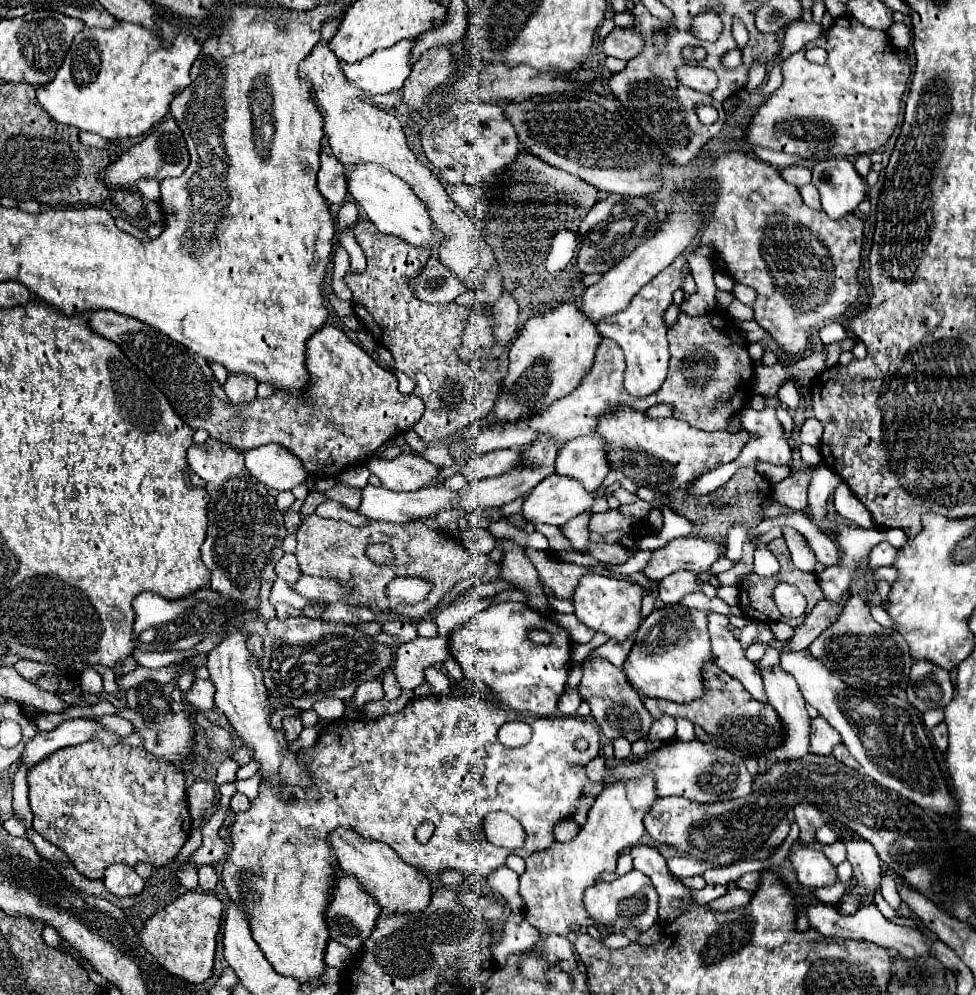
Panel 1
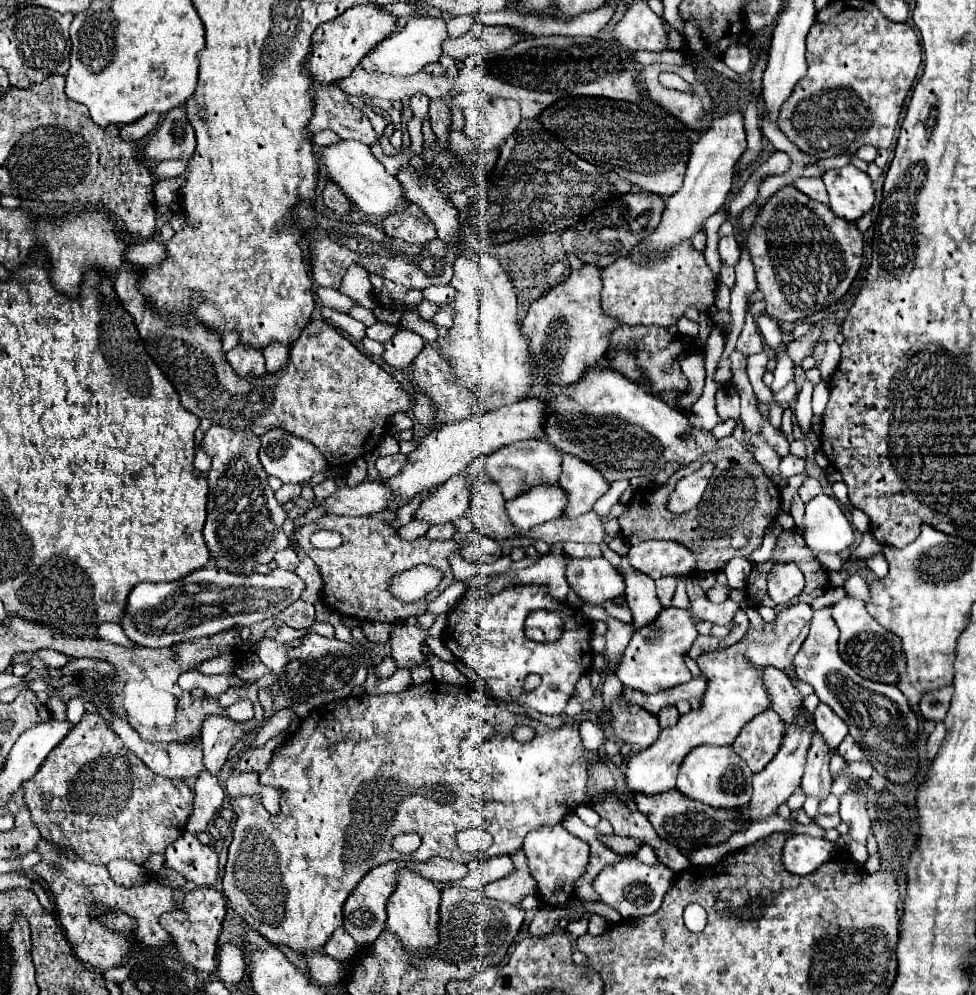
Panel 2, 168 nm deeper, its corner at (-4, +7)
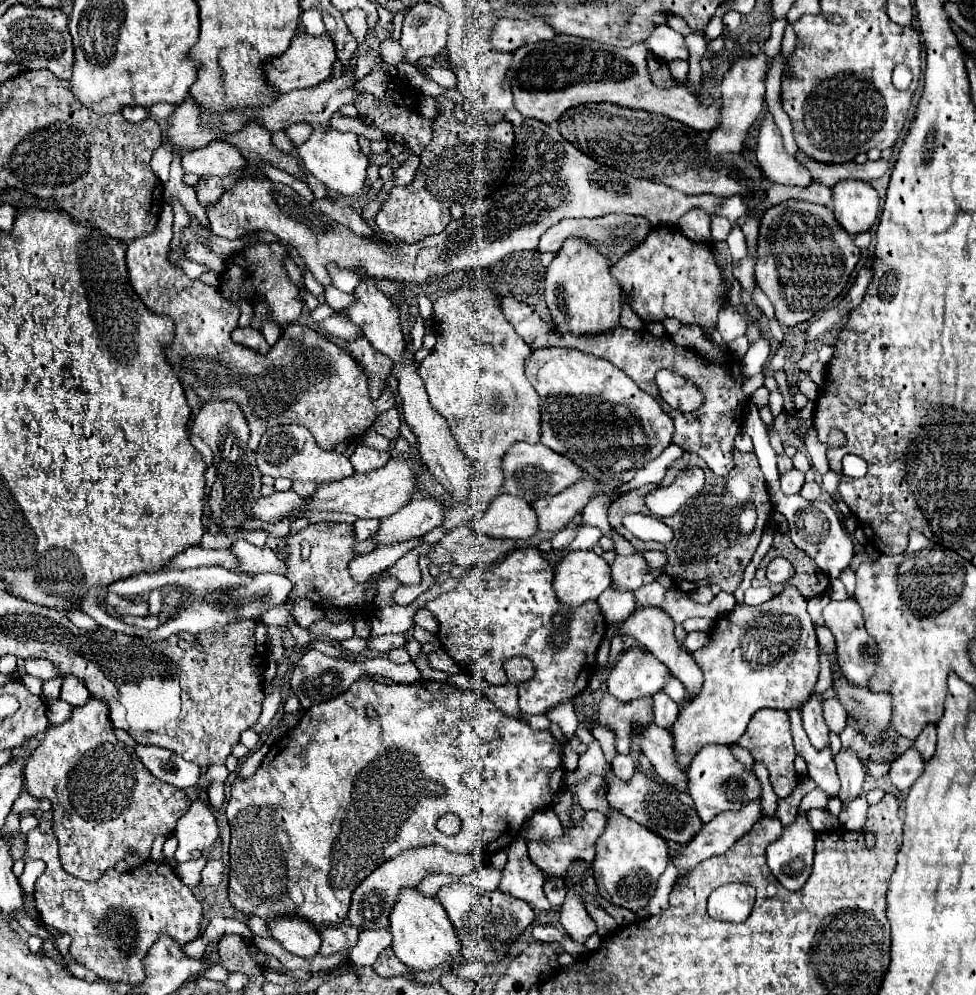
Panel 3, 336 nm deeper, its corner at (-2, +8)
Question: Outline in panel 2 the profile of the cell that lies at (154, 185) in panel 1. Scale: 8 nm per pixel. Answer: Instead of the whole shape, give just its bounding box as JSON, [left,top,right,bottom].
[152,162,186,180]

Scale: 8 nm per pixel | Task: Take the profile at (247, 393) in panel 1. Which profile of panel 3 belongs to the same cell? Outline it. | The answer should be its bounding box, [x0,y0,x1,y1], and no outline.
[234,327,270,353]

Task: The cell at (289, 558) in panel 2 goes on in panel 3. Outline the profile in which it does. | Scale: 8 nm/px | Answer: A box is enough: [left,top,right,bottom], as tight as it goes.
[230,539,286,575]

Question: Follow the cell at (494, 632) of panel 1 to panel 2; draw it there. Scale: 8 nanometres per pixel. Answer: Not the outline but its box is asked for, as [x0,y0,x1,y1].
[442,586,592,714]

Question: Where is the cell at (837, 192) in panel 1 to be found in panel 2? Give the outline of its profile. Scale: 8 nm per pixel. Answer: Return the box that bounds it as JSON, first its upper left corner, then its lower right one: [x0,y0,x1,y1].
[822,164,874,222]

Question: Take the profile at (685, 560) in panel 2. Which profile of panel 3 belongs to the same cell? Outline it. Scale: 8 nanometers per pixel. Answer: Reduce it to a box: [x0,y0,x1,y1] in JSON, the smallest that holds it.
[610,553,662,591]

